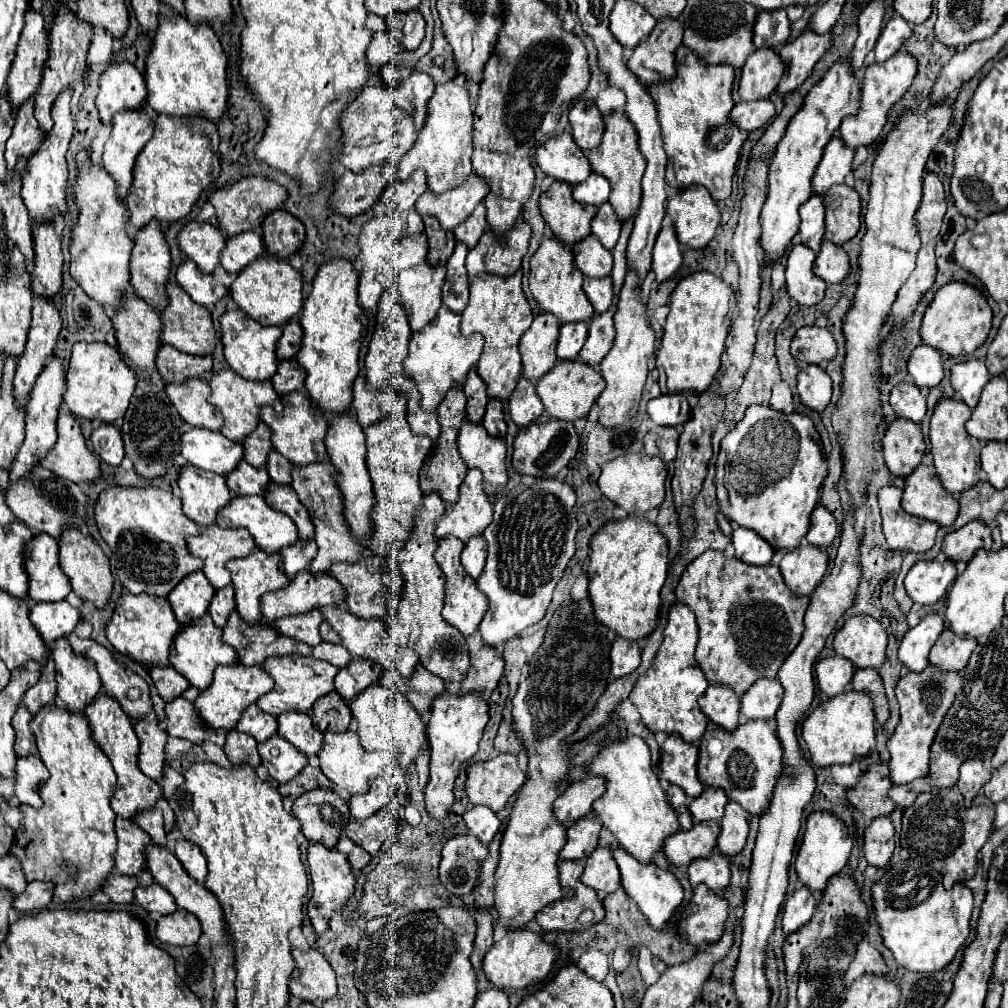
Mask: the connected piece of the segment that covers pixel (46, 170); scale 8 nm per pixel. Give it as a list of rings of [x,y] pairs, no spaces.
[[[63,89],[59,97],[53,103],[51,117],[53,117],[53,129],[45,135],[39,149],[27,159],[27,169],[23,173],[23,201],[27,209],[31,211],[33,221],[53,221],[55,215],[67,213],[67,201],[65,201],[65,189],[67,189],[67,161],[65,153],[73,135],[73,117],[71,117],[71,89]]]

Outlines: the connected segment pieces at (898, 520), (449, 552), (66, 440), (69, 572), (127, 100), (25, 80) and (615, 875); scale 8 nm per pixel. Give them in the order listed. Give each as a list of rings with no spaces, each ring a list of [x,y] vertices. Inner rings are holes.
[[[883,487],[877,493],[887,545],[889,549],[925,553],[935,545],[939,523],[905,513],[901,507],[901,495],[903,491],[899,487]]]
[[[439,537],[437,539],[437,551],[435,551],[435,561],[439,563],[443,575],[445,575],[445,605],[443,605],[443,617],[447,623],[457,627],[465,637],[469,637],[477,627],[479,621],[483,619],[483,613],[487,613],[487,597],[475,589],[475,579],[467,575],[467,571],[461,565],[461,555],[463,551],[463,541],[457,537]]]
[[[59,409],[57,443],[47,451],[39,465],[75,483],[87,483],[99,477],[99,459],[87,449],[79,421],[71,411]]]
[[[65,527],[59,537],[59,559],[61,559],[61,569],[69,577],[75,595],[93,601],[95,607],[105,607],[111,587],[113,587],[113,575],[109,567],[109,559],[101,551],[101,547],[95,543],[91,535],[83,535],[77,527]]]
[[[127,61],[111,63],[99,79],[99,93],[95,105],[101,117],[113,117],[123,109],[137,109],[147,97],[145,79]]]
[[[27,9],[25,27],[21,31],[15,59],[7,77],[7,95],[13,107],[19,107],[29,95],[39,89],[39,73],[43,73],[43,59],[47,57],[47,33],[43,15]]]
[[[597,847],[587,859],[583,867],[581,881],[595,889],[599,895],[613,893],[621,887],[619,881],[619,869],[615,865],[615,859],[611,857],[611,849],[607,847]]]

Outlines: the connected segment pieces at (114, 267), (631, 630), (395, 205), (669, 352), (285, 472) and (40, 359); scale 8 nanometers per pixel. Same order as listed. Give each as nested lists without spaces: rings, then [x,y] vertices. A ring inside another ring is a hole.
[[[83,149],[75,155],[77,179],[73,183],[73,197],[79,209],[79,217],[71,231],[71,277],[105,307],[119,307],[121,291],[131,287],[129,283],[129,257],[133,241],[127,233],[129,211],[125,201],[117,195],[115,179],[93,161],[91,151]]]
[[[629,515],[623,521],[605,523],[593,537],[589,549],[589,599],[595,619],[613,629],[619,637],[611,643],[609,661],[611,677],[625,677],[641,663],[641,649],[637,639],[647,637],[657,627],[657,615],[661,607],[659,591],[669,571],[669,545],[659,533],[657,525],[645,517]]]
[[[419,169],[407,181],[393,181],[381,195],[385,203],[385,215],[367,221],[361,227],[357,245],[359,245],[359,261],[361,261],[361,275],[359,275],[359,303],[363,309],[377,309],[383,291],[395,287],[395,277],[407,267],[415,267],[425,263],[427,259],[427,237],[423,231],[423,219],[415,209],[415,201],[427,189],[425,173]],[[390,235],[399,235],[393,239]]]
[[[699,271],[677,283],[671,293],[669,315],[663,327],[661,347],[657,351],[657,369],[659,369],[659,385],[667,395],[659,395],[647,403],[647,415],[657,425],[679,425],[689,419],[689,405],[683,393],[691,391],[701,395],[709,389],[715,379],[721,363],[721,353],[725,351],[727,329],[732,323],[733,311],[737,307],[736,291],[723,279]]]
[[[271,451],[267,455],[267,465],[265,465],[269,477],[275,481],[275,483],[281,483],[281,485],[287,485],[291,483],[291,461],[285,459],[281,453],[277,451]]]
[[[33,297],[33,319],[27,333],[27,345],[19,357],[15,373],[15,397],[19,403],[27,403],[27,397],[35,385],[35,379],[43,371],[43,363],[53,355],[55,341],[61,331],[61,315],[49,297]]]

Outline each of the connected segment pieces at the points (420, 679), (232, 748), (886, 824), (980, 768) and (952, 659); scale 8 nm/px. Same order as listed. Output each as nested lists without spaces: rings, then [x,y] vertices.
[[[421,663],[415,667],[411,679],[407,679],[407,699],[419,715],[431,711],[433,697],[439,695],[443,689],[445,689],[443,679],[429,673]]]
[[[229,731],[227,743],[225,743],[225,753],[233,765],[239,763],[249,763],[257,767],[261,763],[261,757],[257,753],[257,741],[249,733],[239,733],[239,731]]]
[[[877,817],[863,831],[863,853],[869,865],[885,867],[893,855],[895,829],[889,817]]]
[[[969,759],[961,765],[957,787],[965,799],[965,805],[971,805],[971,799],[981,791],[983,783],[987,783],[989,777],[991,777],[991,773],[985,769],[983,761],[979,761],[979,759]]]
[[[945,629],[929,653],[929,665],[939,667],[941,671],[961,671],[973,649],[975,639],[955,637],[955,633]]]

